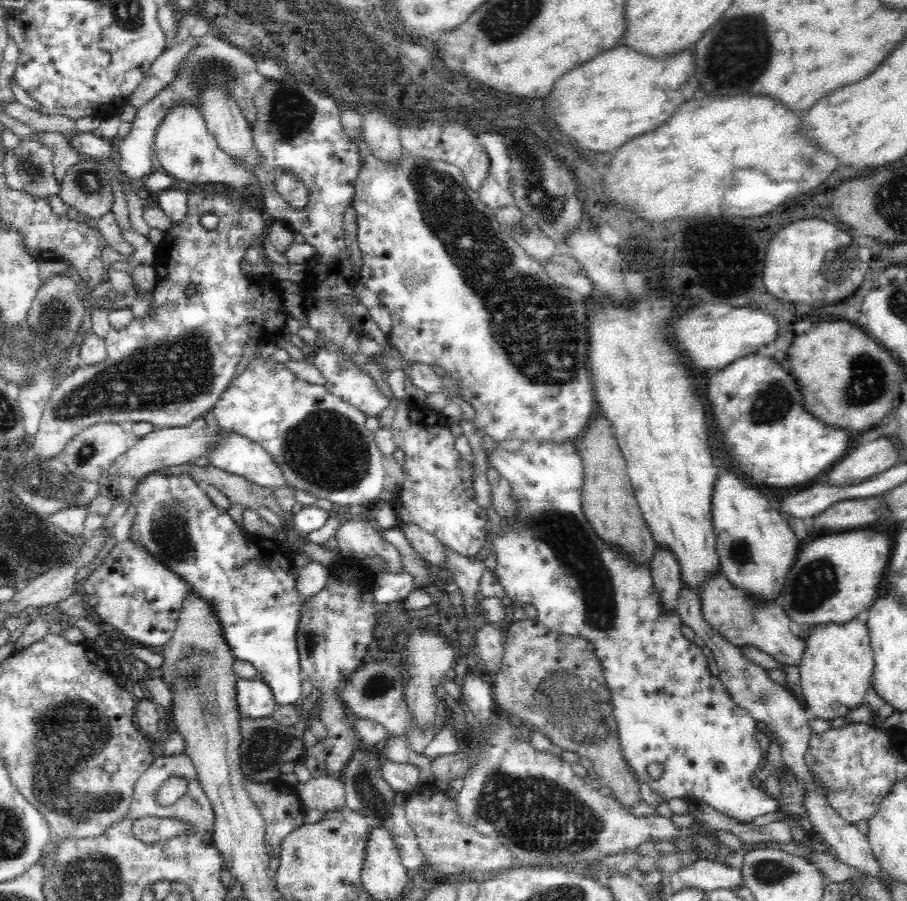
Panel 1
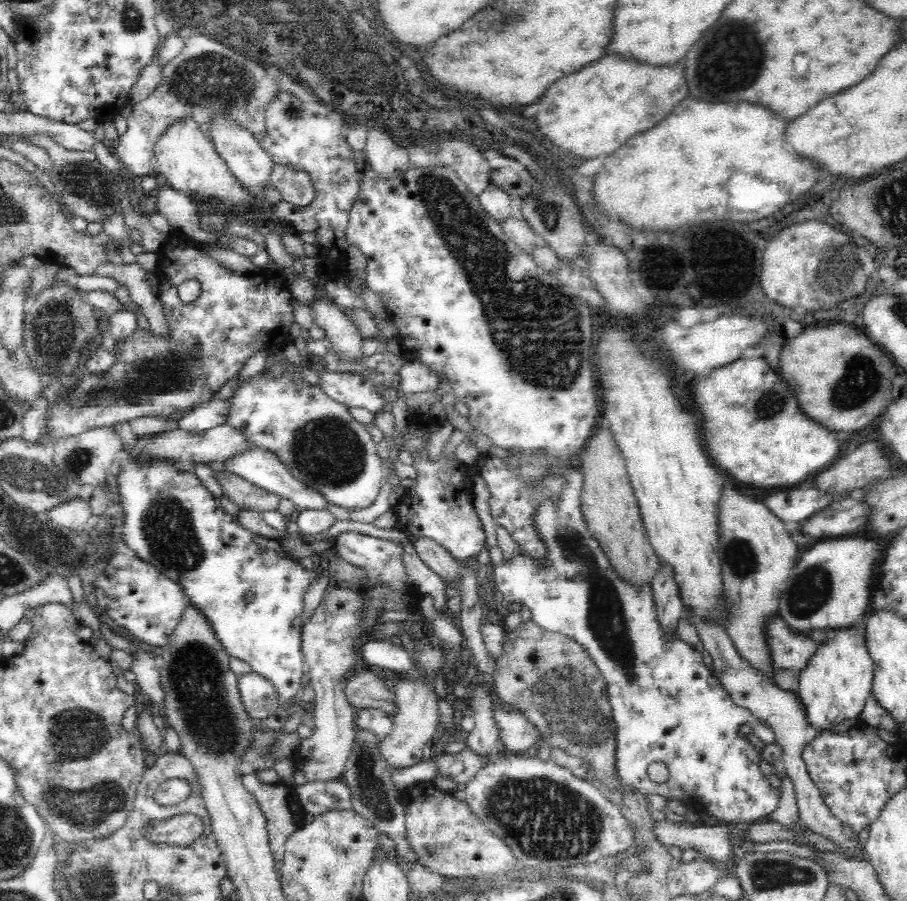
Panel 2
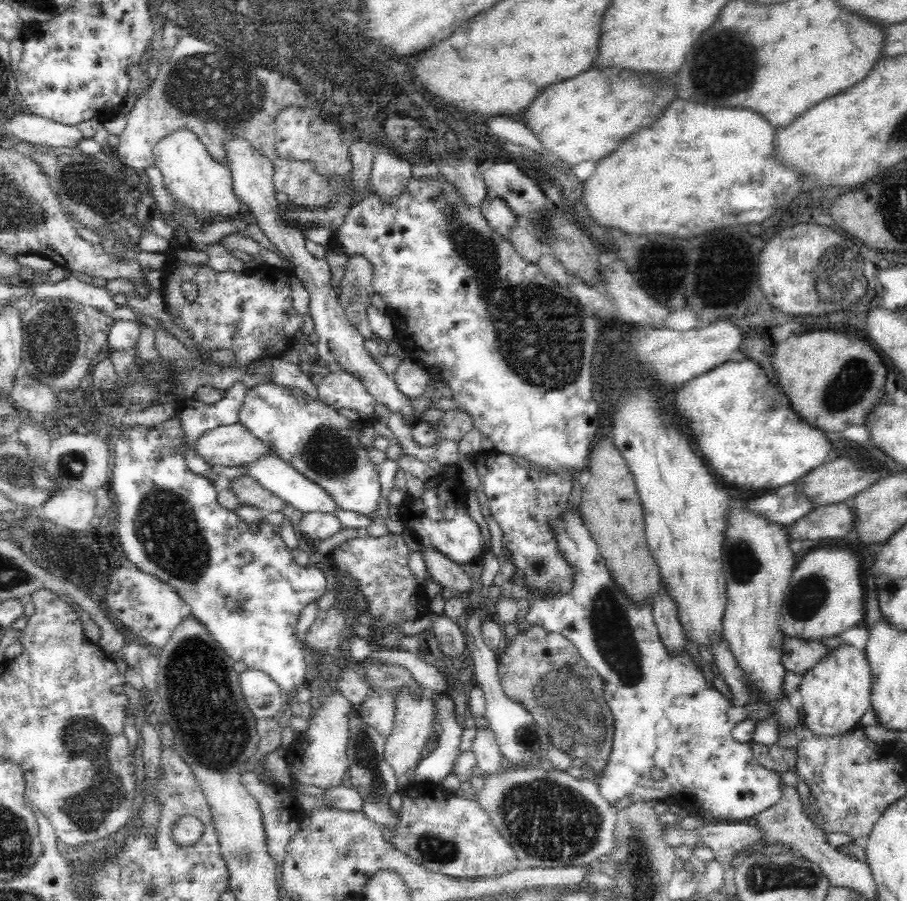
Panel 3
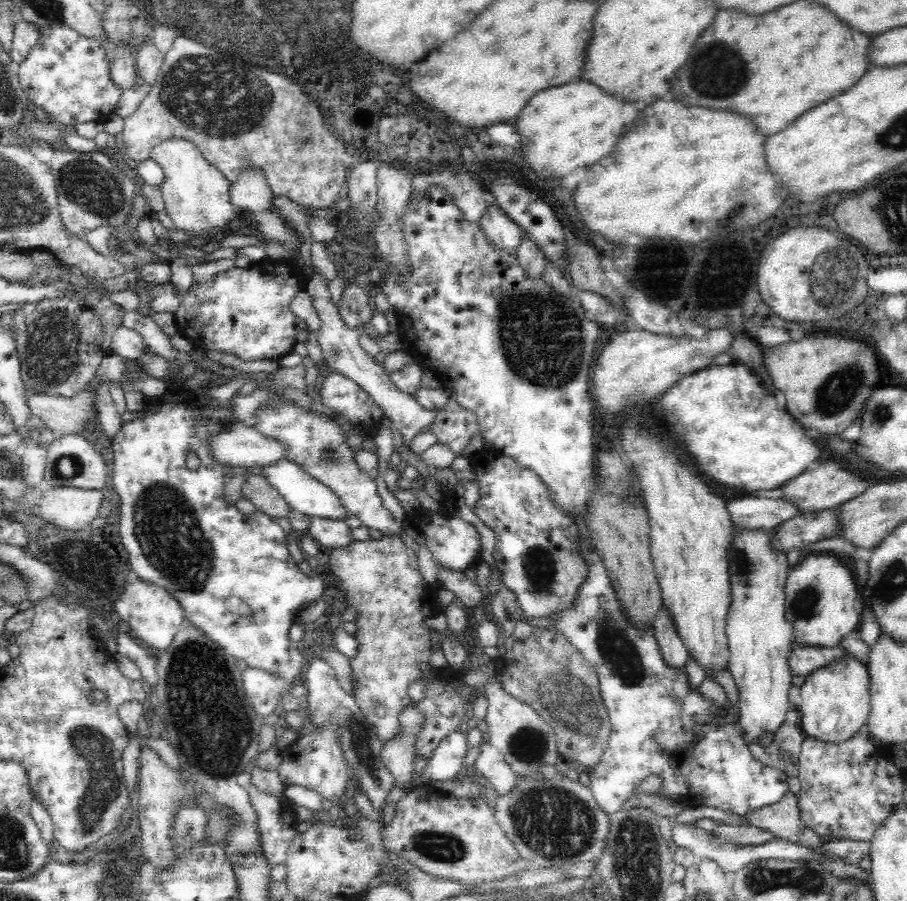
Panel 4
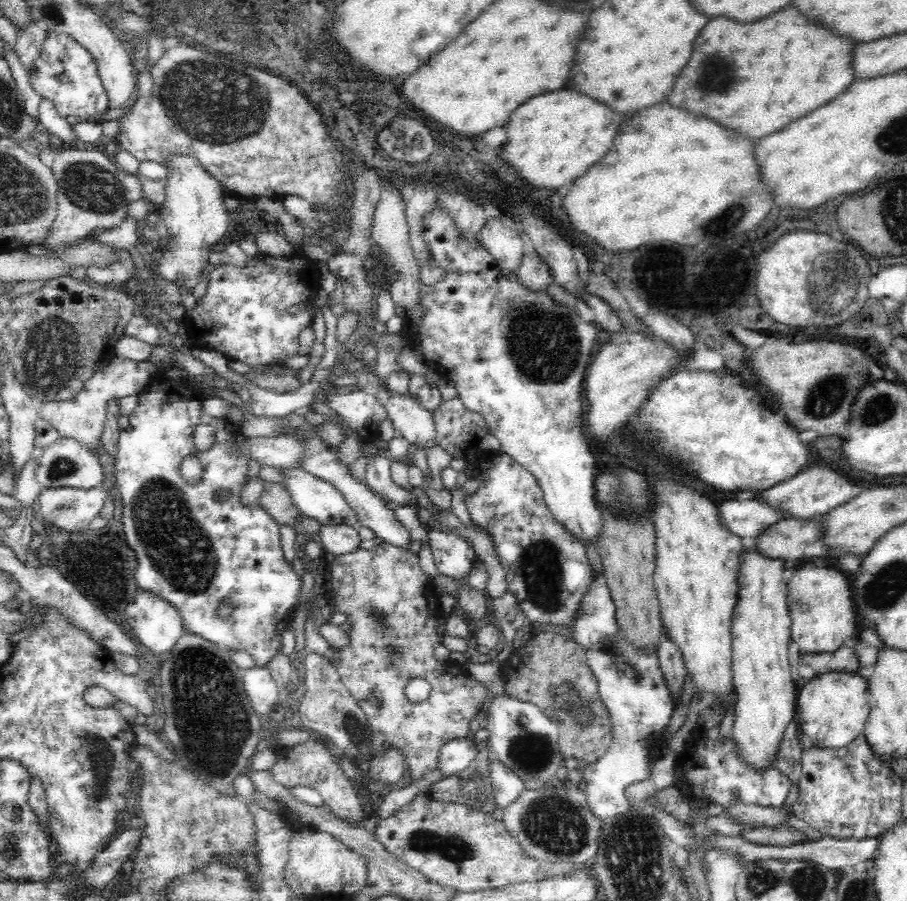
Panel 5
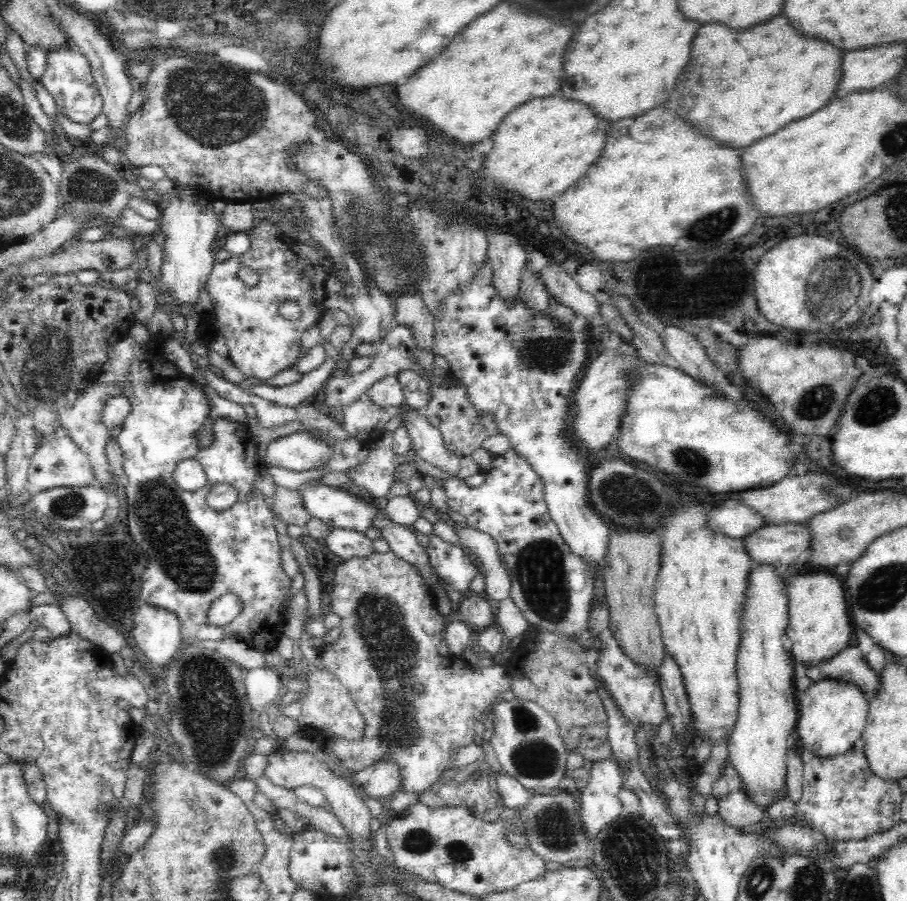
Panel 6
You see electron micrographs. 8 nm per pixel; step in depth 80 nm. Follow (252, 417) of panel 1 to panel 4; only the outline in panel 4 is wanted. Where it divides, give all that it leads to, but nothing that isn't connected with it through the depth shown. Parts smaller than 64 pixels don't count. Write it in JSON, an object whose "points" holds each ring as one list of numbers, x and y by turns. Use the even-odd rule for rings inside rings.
{"points":[[288,404,278,410,260,410,254,418,254,424,262,435,271,436,287,447,285,456,289,461,300,466,312,479,332,489,344,508,349,514,355,515,361,524,380,536,402,538,404,523,396,521,390,511,382,506,374,480,356,467,354,452,344,444,342,432,336,430,334,422,330,422,326,416,306,414,302,410,296,410,296,406]]}

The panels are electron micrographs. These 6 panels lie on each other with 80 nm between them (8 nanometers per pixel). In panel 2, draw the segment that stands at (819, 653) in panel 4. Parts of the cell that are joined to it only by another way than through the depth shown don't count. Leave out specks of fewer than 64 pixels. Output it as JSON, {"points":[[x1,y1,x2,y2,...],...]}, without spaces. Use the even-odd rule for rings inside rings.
{"points":[[782,617,774,618,765,628,765,634,778,669,800,672,815,653,815,642,809,636,796,634]]}

